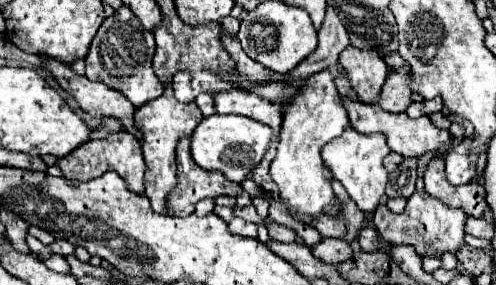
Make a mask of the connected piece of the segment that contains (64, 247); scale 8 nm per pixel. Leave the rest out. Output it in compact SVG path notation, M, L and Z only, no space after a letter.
M54 240L52 244L48 244L48 248L54 252L54 254L60 254L60 256L70 256L74 254L74 244L66 242L66 240Z

